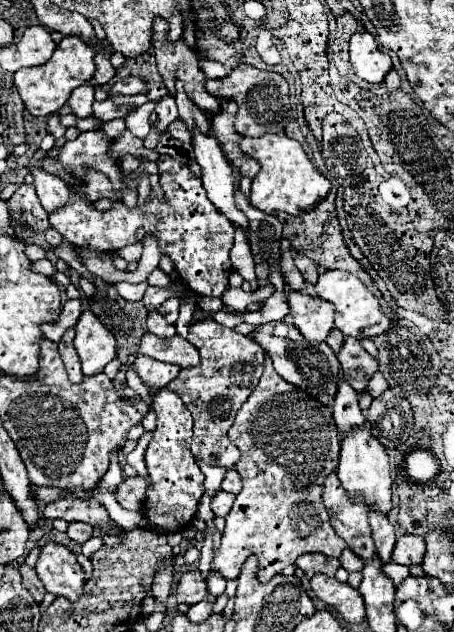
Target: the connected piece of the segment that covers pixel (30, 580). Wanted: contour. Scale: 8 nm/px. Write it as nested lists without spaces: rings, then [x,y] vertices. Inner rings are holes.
[[[20,564],[20,574],[22,574],[22,586],[24,586],[24,588],[34,596],[34,600],[40,604],[42,598],[44,598],[44,594],[46,594],[46,590],[44,590],[44,584],[40,582],[36,570],[30,568],[30,566],[26,566],[26,564]]]

